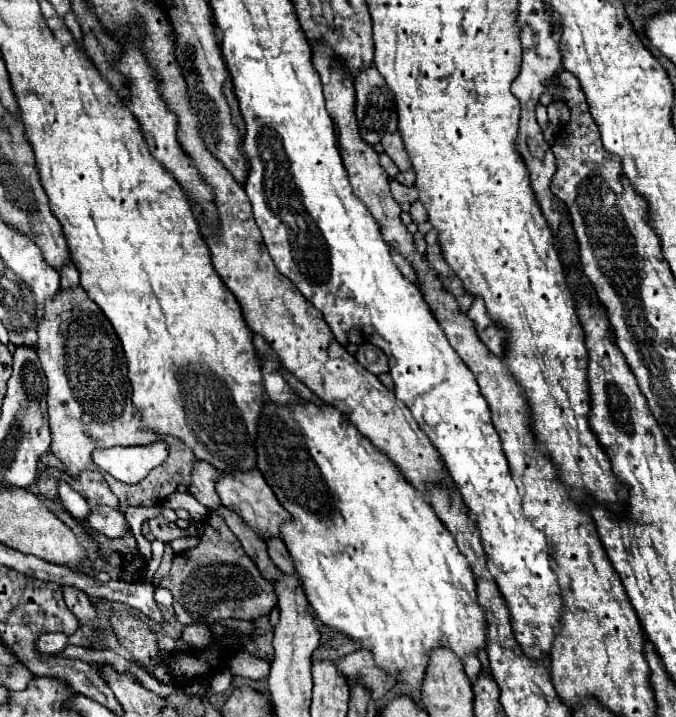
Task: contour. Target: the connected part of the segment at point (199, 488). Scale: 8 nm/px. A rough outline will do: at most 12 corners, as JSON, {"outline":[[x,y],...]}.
{"outline":[[194,460],[188,490],[208,510],[220,506],[214,482],[220,472]]}

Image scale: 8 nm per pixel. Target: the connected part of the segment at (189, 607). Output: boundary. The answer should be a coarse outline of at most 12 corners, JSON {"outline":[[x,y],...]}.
{"outline":[[224,520],[160,582],[180,624],[268,616],[278,598]]}

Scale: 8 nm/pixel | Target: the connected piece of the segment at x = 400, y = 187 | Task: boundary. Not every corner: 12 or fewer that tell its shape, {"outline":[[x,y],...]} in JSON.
{"outline":[[390,180],[394,200],[412,204],[418,200],[418,190]]}

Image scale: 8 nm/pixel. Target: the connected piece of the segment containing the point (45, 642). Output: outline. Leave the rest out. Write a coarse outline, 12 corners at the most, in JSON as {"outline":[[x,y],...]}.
{"outline":[[42,634],[38,652],[58,654],[66,648],[66,634]]}

